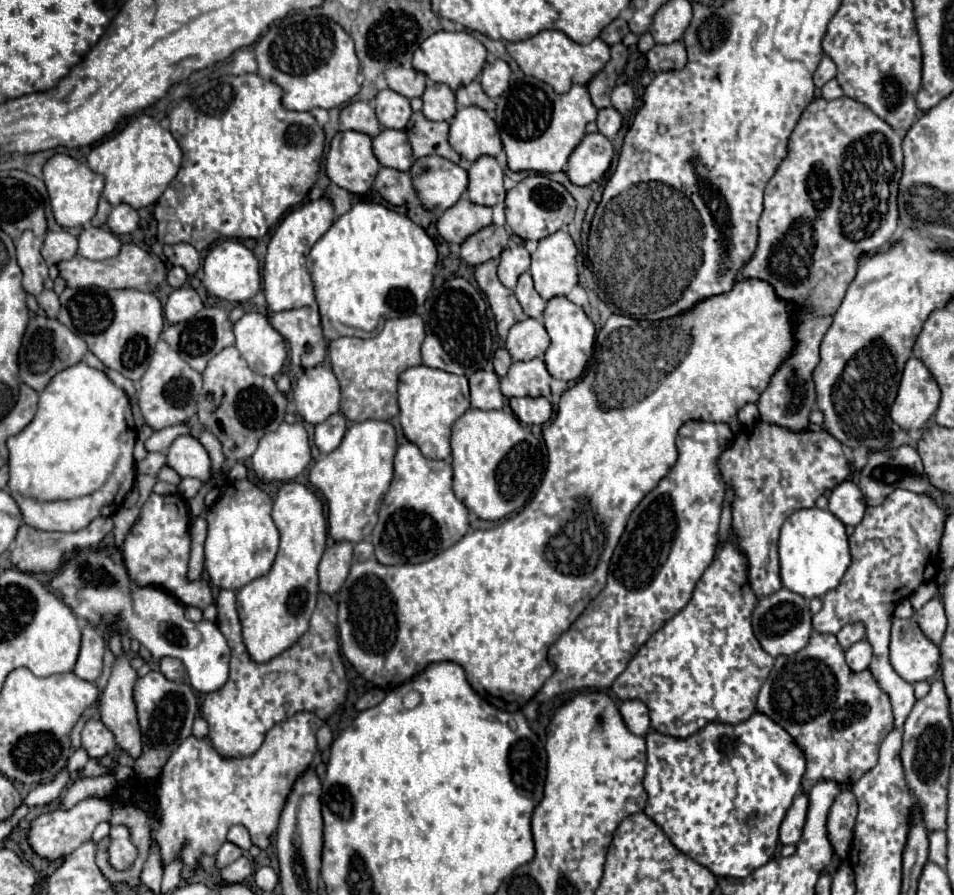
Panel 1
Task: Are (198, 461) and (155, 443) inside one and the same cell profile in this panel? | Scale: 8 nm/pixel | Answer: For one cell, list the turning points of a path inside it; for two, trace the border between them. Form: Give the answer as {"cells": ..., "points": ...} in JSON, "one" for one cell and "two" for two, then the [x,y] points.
{"cells":"two","points":[[166,454],[167,451],[170,449],[172,442],[174,442],[174,440],[176,440],[178,436],[191,435],[193,433]]}

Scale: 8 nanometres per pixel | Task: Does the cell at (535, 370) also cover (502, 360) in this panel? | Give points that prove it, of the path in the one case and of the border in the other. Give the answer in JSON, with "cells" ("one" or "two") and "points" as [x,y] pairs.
{"cells":"two","points":[[499,377],[506,376],[513,361]]}

